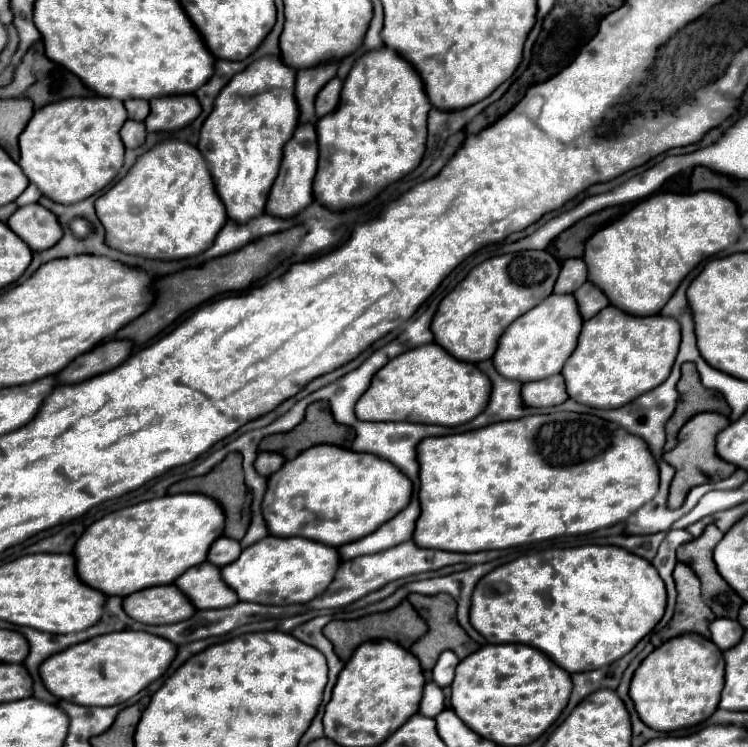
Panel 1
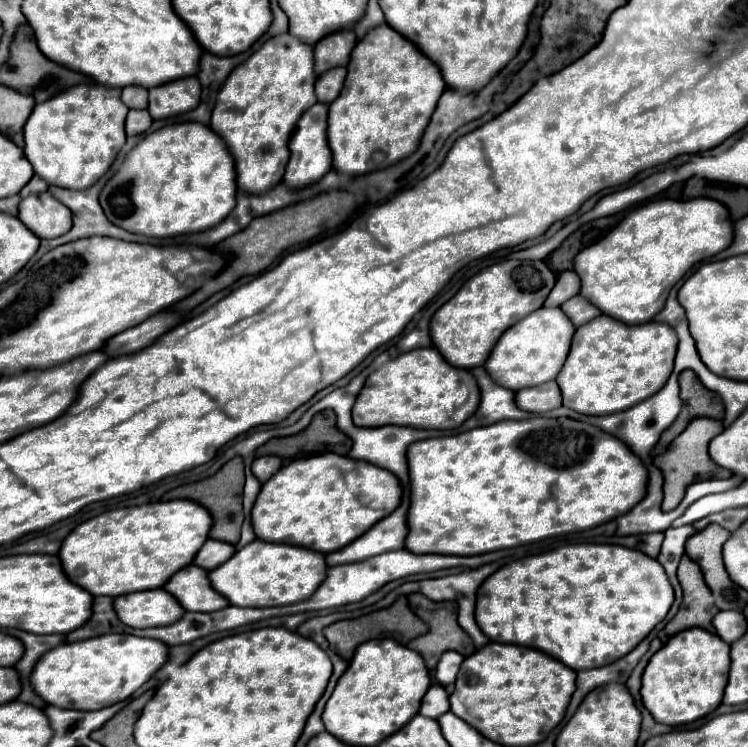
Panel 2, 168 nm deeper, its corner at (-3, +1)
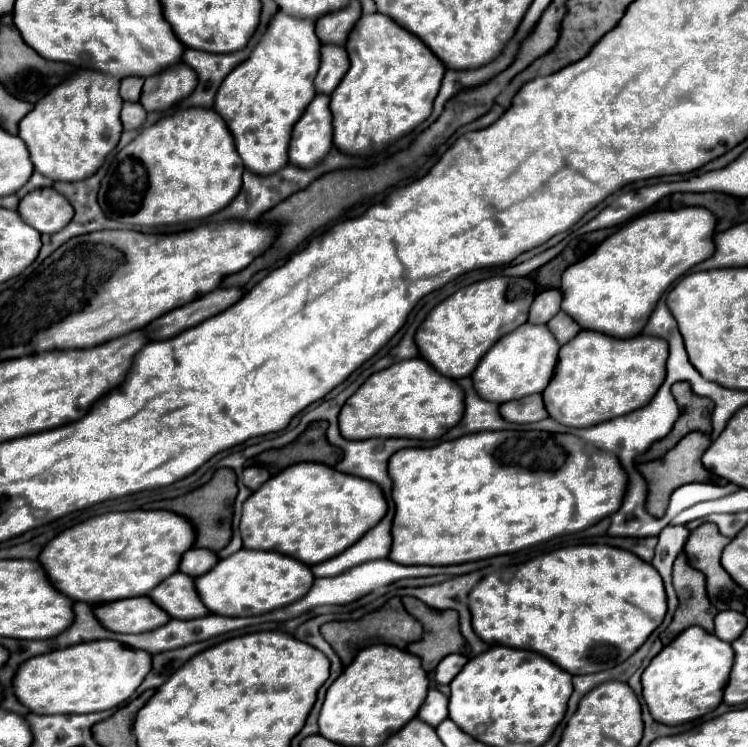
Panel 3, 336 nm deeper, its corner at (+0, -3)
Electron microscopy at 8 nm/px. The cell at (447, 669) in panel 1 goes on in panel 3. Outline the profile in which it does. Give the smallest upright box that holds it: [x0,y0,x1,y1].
[435,655,469,685]

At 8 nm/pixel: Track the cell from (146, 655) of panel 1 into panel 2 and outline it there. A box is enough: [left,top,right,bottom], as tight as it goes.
[30,633,170,711]

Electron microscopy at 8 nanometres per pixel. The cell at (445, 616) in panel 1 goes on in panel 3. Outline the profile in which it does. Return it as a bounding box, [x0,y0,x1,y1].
[401,597,467,671]

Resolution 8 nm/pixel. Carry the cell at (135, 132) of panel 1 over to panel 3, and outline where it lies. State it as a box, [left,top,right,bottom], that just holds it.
[121,103,145,129]

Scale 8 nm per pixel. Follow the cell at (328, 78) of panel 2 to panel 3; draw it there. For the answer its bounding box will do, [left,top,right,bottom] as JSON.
[315,45,349,95]

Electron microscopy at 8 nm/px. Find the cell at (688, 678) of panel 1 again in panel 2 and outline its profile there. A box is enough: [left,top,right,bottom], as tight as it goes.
[642,629,730,727]

